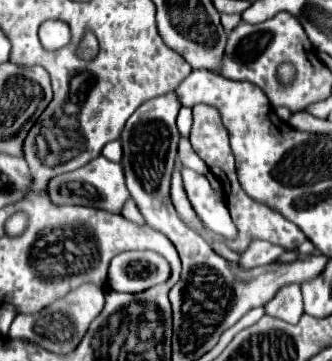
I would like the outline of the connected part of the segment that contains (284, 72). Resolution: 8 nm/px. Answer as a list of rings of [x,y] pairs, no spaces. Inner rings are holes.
[[[281,63],[277,69],[277,75],[279,75],[281,85],[289,85],[295,79],[295,67],[291,63]]]

